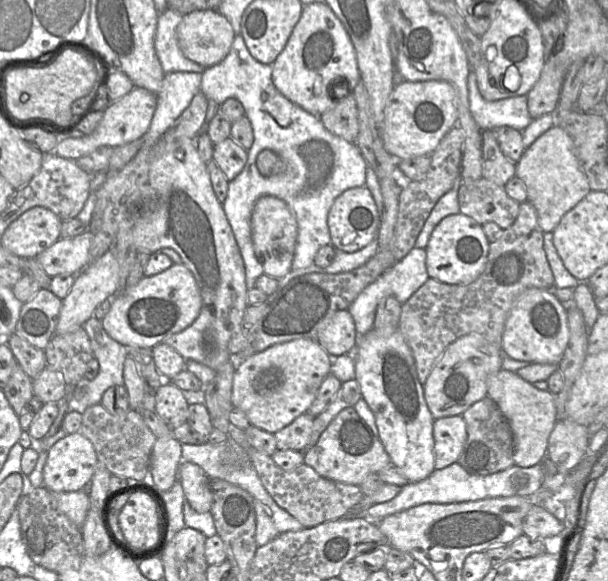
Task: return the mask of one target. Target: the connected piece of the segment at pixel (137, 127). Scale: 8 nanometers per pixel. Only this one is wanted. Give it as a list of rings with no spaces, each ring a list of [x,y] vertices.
[[[134,86],[128,94],[110,103],[99,125],[91,134],[60,140],[54,153],[63,158],[76,160],[102,146],[117,147],[141,139],[149,130],[156,107],[157,95],[155,93]]]

